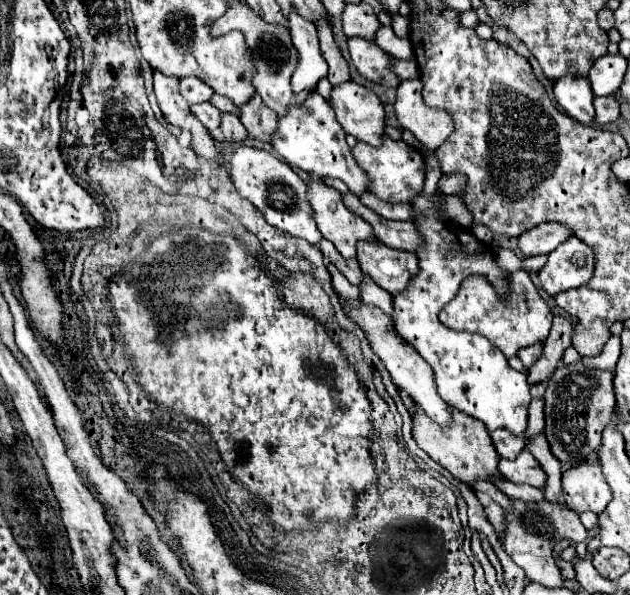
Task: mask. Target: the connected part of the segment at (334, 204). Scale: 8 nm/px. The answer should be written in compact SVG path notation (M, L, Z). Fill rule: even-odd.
M309 177L307 191L321 235L329 239L343 257L355 257L355 243L359 239L375 239L369 223L363 223L361 217L345 209L339 191L323 185L317 177Z

